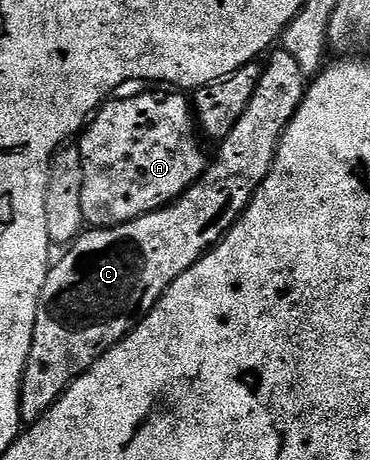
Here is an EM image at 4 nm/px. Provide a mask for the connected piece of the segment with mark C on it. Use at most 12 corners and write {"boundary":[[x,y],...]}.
{"boundary":[[284,48],[196,184],[51,264],[22,376],[39,421],[210,252],[308,76]]}

